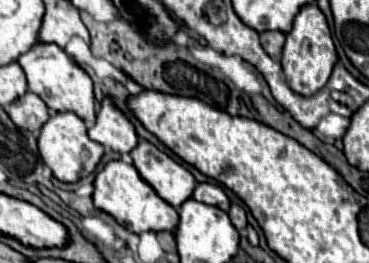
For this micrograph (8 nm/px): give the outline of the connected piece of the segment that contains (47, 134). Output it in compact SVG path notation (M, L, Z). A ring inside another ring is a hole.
M54 112L50 116L50 120L40 130L38 150L40 150L42 162L52 170L52 174L60 182L78 182L80 178L88 176L90 172L94 172L94 168L98 166L98 162L100 162L100 158L104 154L102 144L98 144L98 142L94 142L94 140L88 138L84 122L74 112ZM82 148L88 148L90 150L90 160L88 162L82 162L80 160Z

